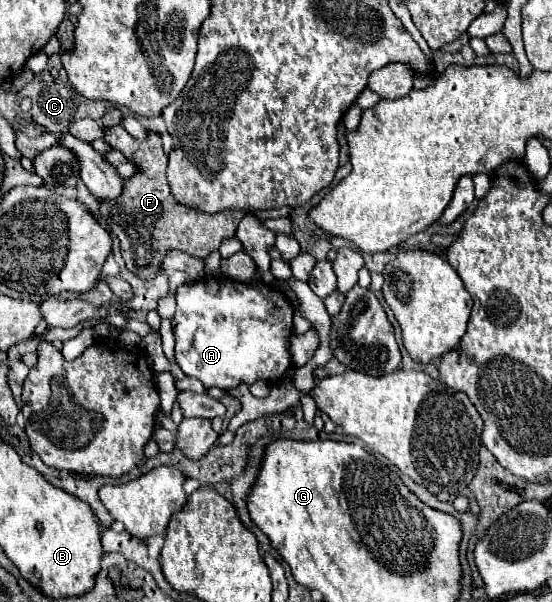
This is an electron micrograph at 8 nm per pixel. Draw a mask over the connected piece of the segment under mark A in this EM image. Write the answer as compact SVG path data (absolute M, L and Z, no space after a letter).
M210 278L194 284L184 284L176 288L176 312L174 312L174 356L178 366L186 376L198 378L206 388L226 388L232 390L238 384L252 386L256 380L280 382L284 372L292 366L288 354L288 338L292 336L292 314L294 308L284 296L284 292L270 288L268 284L242 284L230 278Z

